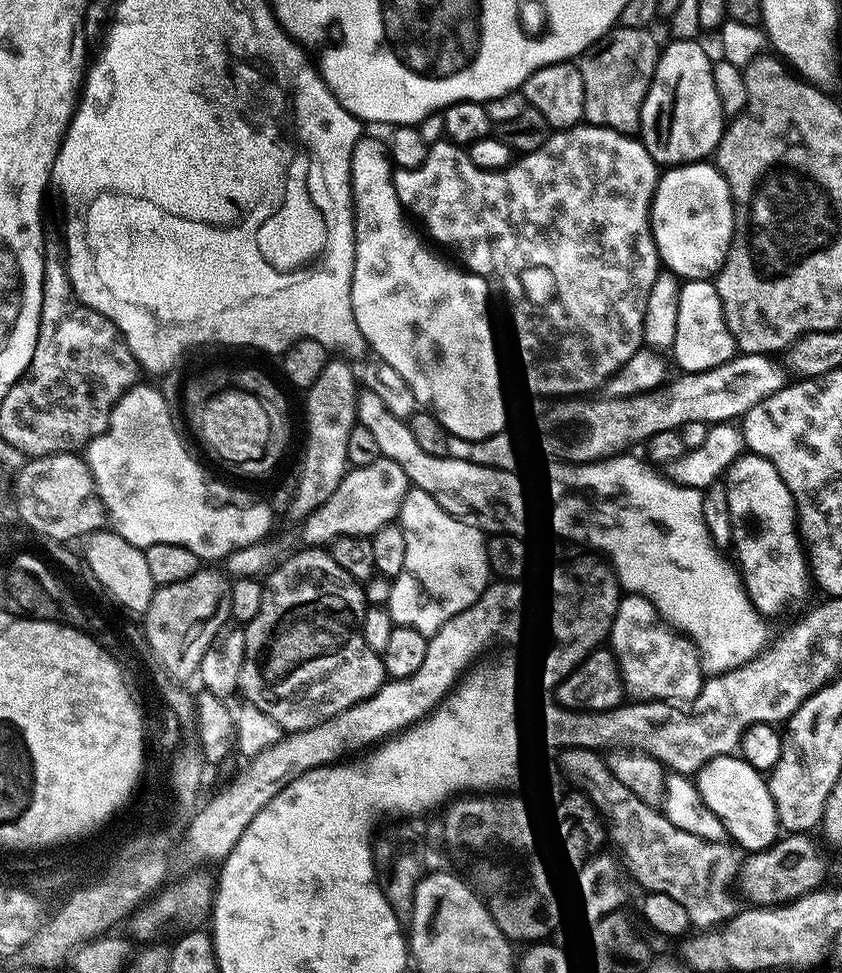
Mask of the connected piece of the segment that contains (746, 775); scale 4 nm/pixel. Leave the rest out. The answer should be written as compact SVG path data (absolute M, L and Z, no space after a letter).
M743 755L720 756L706 762L706 766L695 773L694 783L706 806L723 821L727 833L741 849L760 852L776 843L782 829L768 781L765 773L752 766Z

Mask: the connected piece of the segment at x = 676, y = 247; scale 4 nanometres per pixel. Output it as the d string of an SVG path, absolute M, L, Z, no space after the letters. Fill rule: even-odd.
M712 162L669 167L656 184L653 232L661 265L684 280L712 280L724 264L737 231L737 209L726 178Z

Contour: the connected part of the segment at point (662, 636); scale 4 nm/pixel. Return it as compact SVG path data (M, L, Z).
M639 594L623 597L619 619L632 620L628 628L628 648L640 663L640 676L649 697L669 702L695 701L703 690L706 672L702 667L702 657L695 644L685 633L675 629L646 597Z

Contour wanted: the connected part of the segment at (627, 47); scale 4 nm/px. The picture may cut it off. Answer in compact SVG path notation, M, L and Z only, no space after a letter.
M617 26L579 57L584 82L584 120L587 123L629 134L639 133L642 104L646 102L662 51L650 33L648 28Z

